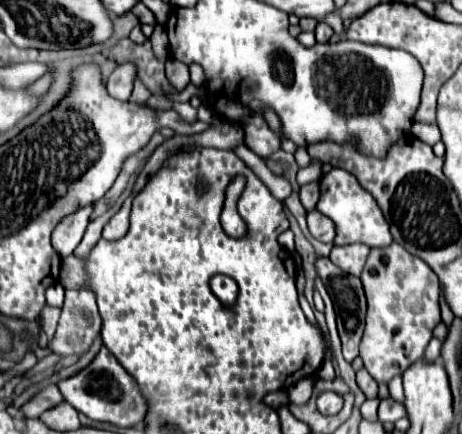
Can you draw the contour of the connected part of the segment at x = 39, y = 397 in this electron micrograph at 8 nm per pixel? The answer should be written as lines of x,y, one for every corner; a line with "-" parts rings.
47,385
47,387
43,387
37,395
33,395
33,397
21,407
21,411
23,411
27,417
39,417
43,411
51,409
53,405
57,405
57,403
61,403
61,401
63,401
63,397
61,397
57,385

